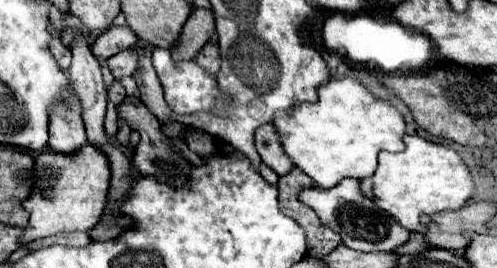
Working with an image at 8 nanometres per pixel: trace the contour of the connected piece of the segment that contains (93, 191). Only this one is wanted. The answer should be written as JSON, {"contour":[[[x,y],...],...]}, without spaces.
{"contour":[[[93,145],[83,147],[77,155],[61,155],[45,151],[35,159],[35,181],[31,197],[23,203],[29,213],[29,223],[23,229],[21,243],[29,245],[35,239],[51,237],[63,231],[91,231],[105,209],[109,189],[107,157]]]}

